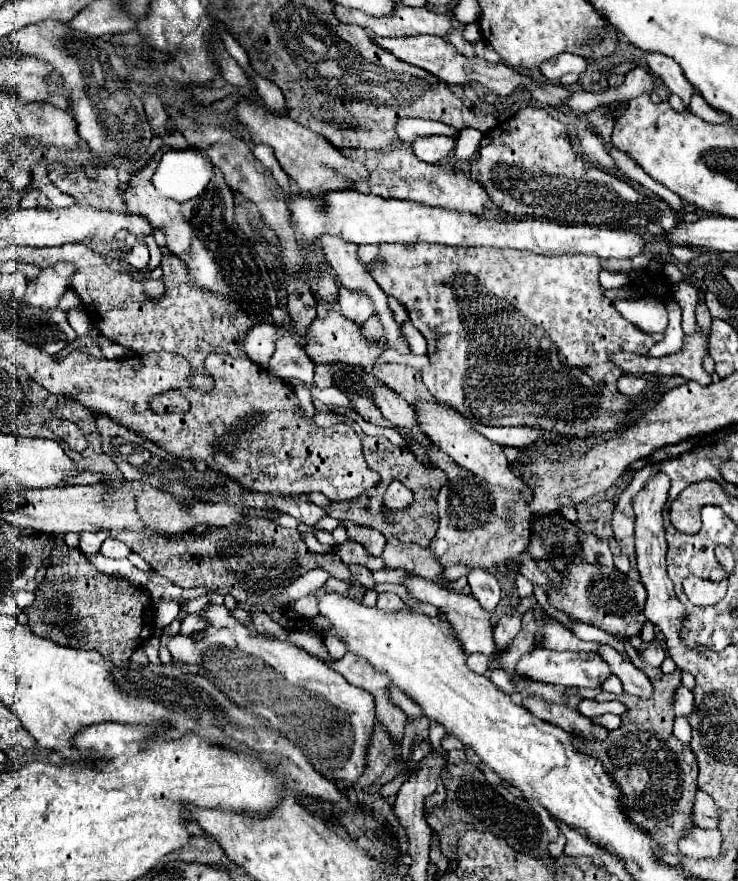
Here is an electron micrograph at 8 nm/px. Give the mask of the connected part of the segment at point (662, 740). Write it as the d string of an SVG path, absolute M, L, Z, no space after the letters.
M675 671L671 675L663 675L661 679L653 681L653 695L649 699L641 699L641 697L633 697L633 695L613 695L603 691L601 695L597 695L597 701L621 701L627 705L627 713L621 717L621 727L617 731L611 731L609 737L605 741L589 741L589 743L581 743L579 751L597 757L599 761L605 763L605 769L609 771L609 775L619 783L625 799L623 805L631 817L633 823L637 823L639 827L645 827L647 831L653 833L653 839L657 839L657 843L661 847L665 847L667 843L679 841L681 835L685 835L685 831L689 831L689 827L693 825L693 795L697 793L697 759L691 751L691 747L683 745L675 735L673 735L673 695L677 691L677 687L681 685L681 671Z

